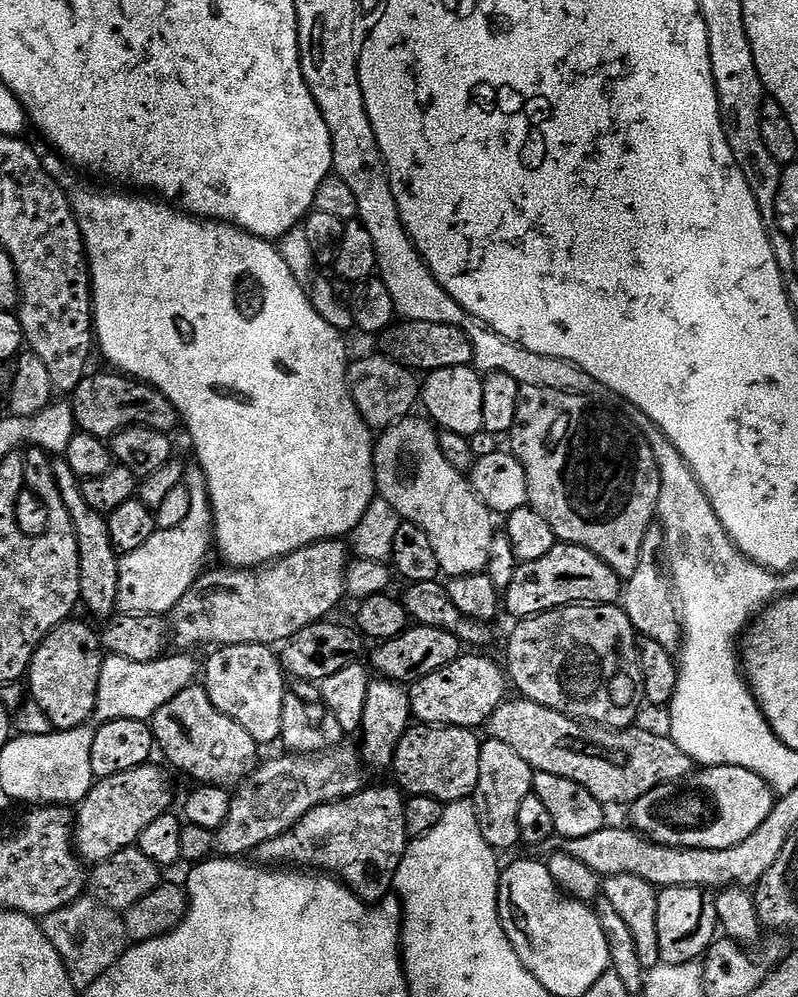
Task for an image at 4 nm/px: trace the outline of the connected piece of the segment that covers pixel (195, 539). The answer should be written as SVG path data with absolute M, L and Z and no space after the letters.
M195 515L188 516L185 521L178 522L178 526L173 528L160 528L150 538L150 542L145 542L144 545L138 546L138 550L133 552L126 552L120 556L120 569L118 570L118 602L117 609L121 613L130 616L164 616L171 613L174 606L178 606L178 602L182 602L182 594L186 594L186 590L190 590L190 586L194 586L194 582L200 579L202 573L205 571L206 565L204 563L208 560L208 551L211 553L214 548L214 533L209 523L196 524L197 517Z

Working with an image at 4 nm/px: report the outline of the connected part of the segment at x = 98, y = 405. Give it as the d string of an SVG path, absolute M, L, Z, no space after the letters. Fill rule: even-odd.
M111 371L89 374L70 394L72 413L79 431L108 442L126 428L153 428L171 433L178 424L178 413L173 404L157 388L123 374ZM116 375L116 376L111 376Z

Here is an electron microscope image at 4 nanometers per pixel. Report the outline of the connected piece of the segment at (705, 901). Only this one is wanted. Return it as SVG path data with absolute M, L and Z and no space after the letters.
M701 887L665 888L658 895L658 950L662 964L699 961L718 936L715 899Z

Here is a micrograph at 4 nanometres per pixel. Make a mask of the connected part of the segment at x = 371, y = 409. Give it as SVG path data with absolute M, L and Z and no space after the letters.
M377 354L370 358L353 360L348 365L348 388L356 403L356 411L362 414L362 418L373 430L383 430L392 427L400 420L409 419L413 415L412 407L417 407L420 400L421 381L413 369L405 366L399 359L391 360L388 356Z

